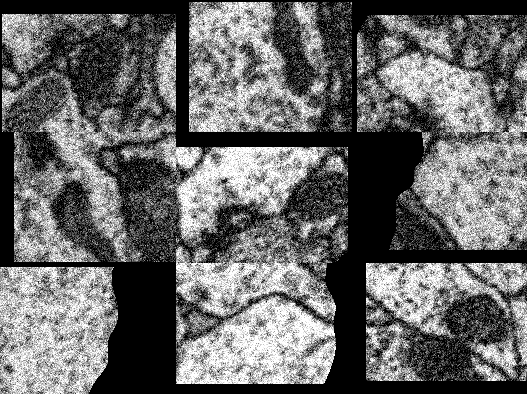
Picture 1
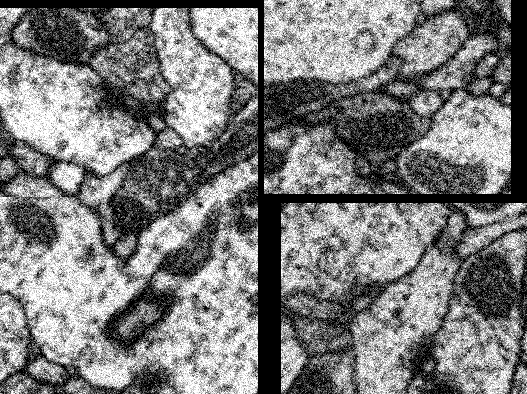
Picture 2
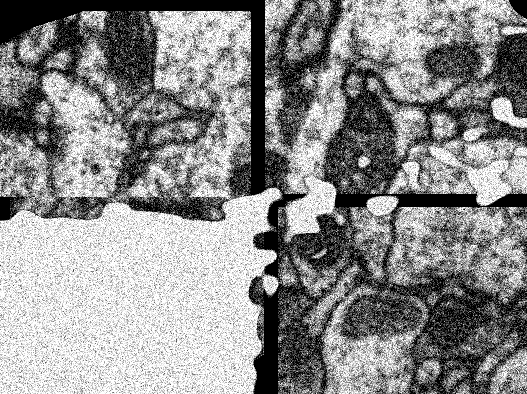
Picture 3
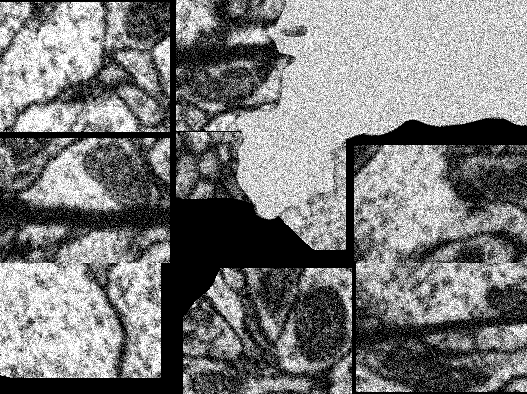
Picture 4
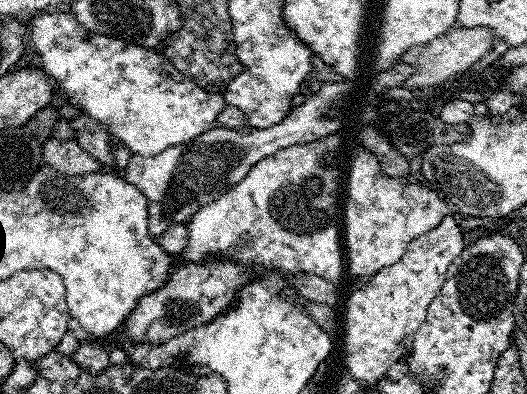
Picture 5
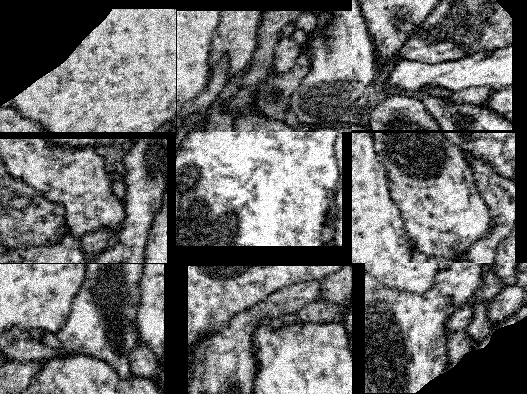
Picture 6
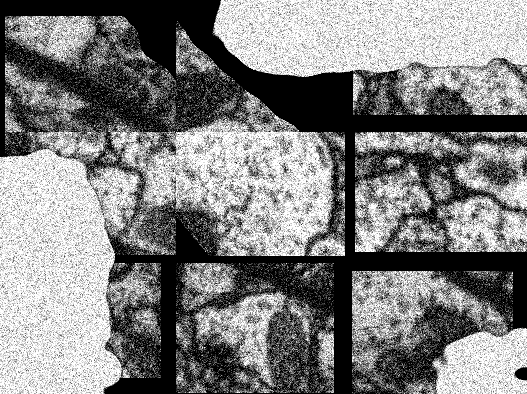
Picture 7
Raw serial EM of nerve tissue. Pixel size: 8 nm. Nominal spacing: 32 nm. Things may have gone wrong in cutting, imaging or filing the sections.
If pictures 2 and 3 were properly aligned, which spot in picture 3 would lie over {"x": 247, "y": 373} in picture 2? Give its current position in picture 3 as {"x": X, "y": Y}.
{"x": 173, "y": 48}

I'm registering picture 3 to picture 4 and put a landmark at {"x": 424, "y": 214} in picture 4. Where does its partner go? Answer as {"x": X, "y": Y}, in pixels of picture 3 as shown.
{"x": 232, "y": 40}

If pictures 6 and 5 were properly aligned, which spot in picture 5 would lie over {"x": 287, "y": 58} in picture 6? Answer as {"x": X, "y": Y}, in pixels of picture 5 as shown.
{"x": 456, "y": 116}

